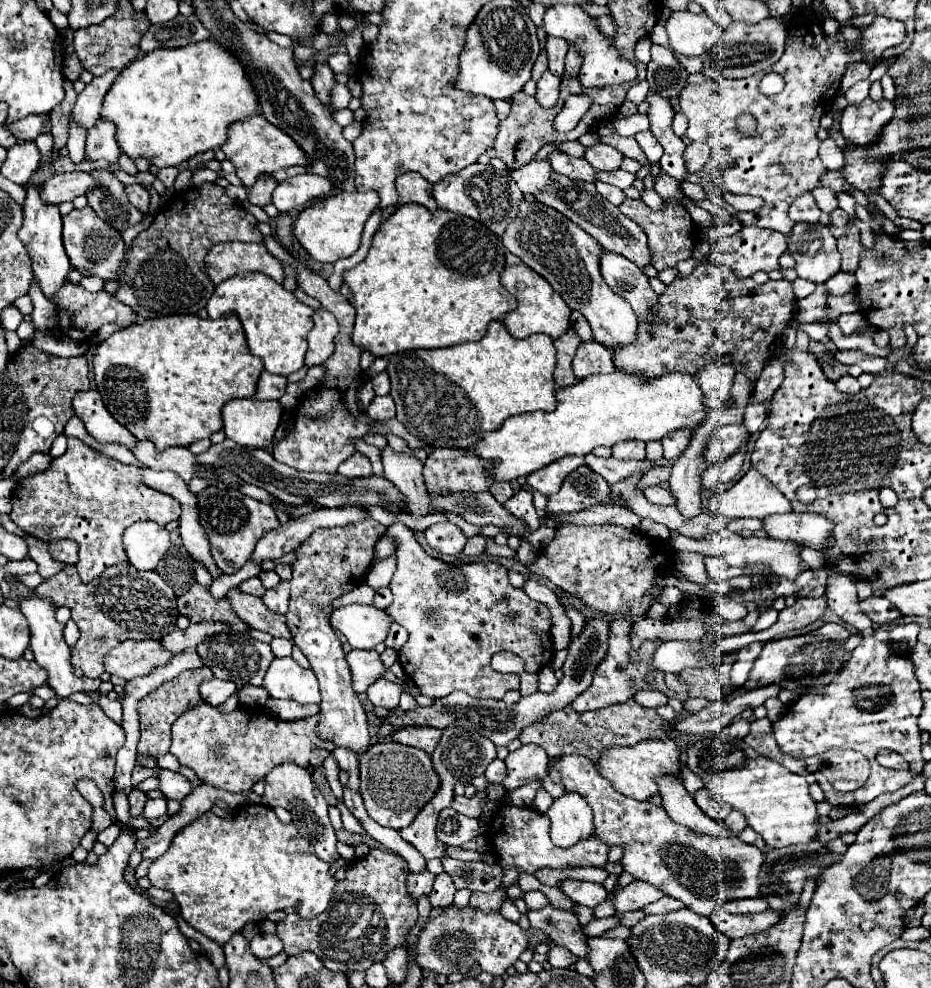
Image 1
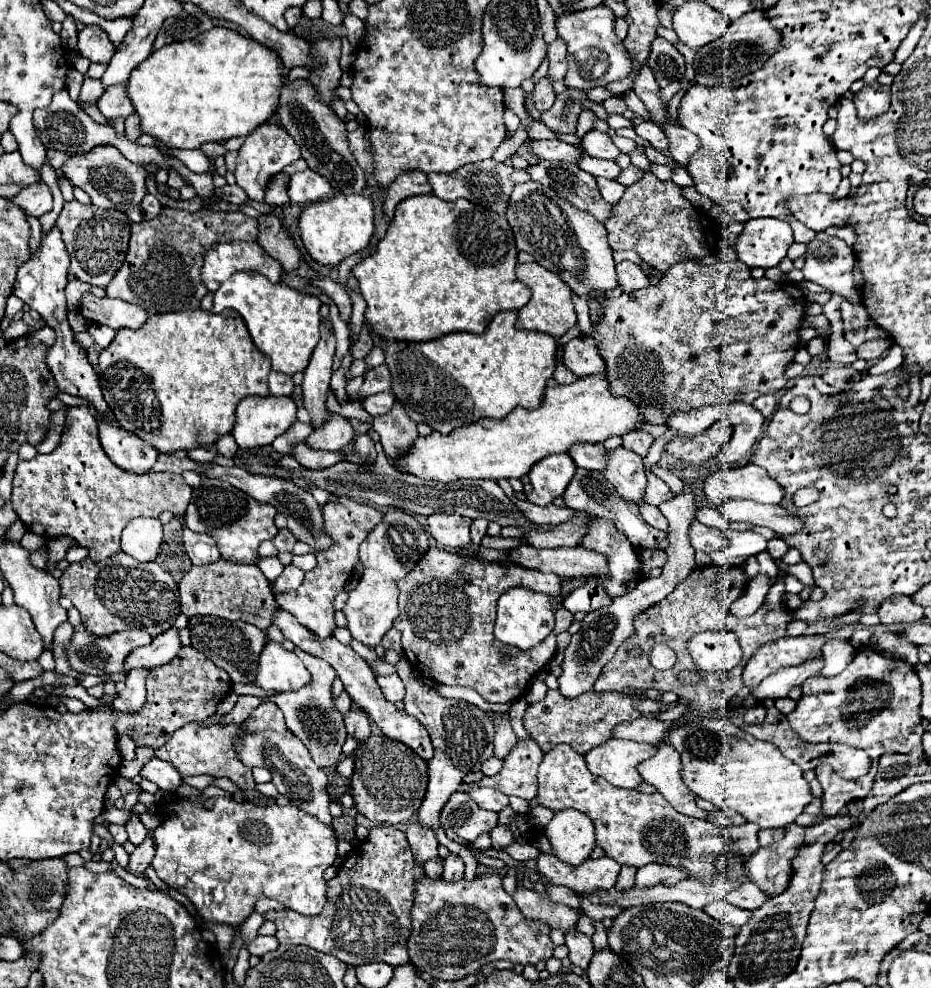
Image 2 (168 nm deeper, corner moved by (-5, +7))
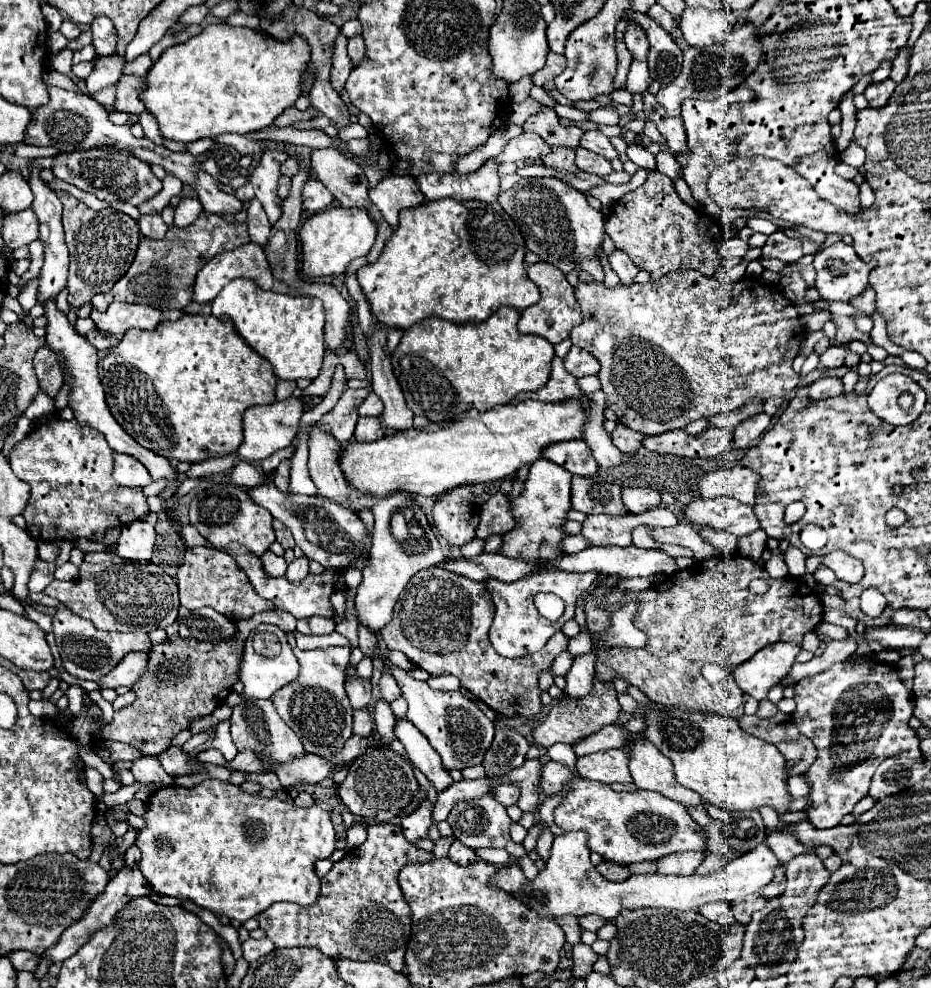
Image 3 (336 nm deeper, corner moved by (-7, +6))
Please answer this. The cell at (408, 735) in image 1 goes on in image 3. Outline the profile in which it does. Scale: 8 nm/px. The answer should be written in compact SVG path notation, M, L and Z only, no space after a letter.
M396 719L394 733L400 739L400 743L404 745L406 753L410 755L410 761L430 779L430 783L438 791L444 791L452 783L452 777L448 771L444 771L438 751L432 749L432 745L416 729L416 725L410 723L408 719Z

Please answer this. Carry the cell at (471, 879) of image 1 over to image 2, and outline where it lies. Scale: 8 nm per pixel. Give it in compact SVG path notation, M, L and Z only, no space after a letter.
M582 898L580 902L582 902L584 914L590 916L594 922L604 920L604 918L616 918L622 912L622 908L604 908L604 904L592 904L590 900L582 900Z

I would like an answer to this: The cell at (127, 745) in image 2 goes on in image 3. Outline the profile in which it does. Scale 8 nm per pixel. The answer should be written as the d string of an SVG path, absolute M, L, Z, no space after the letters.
M142 755L140 759L134 759L130 771L134 773L136 781L140 781L140 783L144 783L144 785L146 785L146 783L160 783L160 785L168 787L168 785L174 783L174 777L170 777L170 775L162 769L160 761L158 761L156 757L150 757L150 755Z

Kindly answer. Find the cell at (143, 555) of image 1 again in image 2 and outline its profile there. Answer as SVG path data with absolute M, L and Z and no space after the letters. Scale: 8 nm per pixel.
M136 518L122 530L122 550L138 562L152 562L162 544L158 518Z

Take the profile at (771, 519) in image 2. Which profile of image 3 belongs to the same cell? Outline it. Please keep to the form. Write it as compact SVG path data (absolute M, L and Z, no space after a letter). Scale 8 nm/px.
M730 497L692 501L686 507L686 519L694 525L710 525L736 537L750 535L760 529L760 521L754 515L753 507L742 505Z

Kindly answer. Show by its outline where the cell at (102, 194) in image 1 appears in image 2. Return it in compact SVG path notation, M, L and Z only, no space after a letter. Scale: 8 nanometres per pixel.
M96 146L86 154L70 156L60 170L72 182L72 186L82 188L92 198L92 204L100 208L120 208L122 212L128 212L128 208L138 206L148 194L146 168L124 160L124 156L112 146Z

